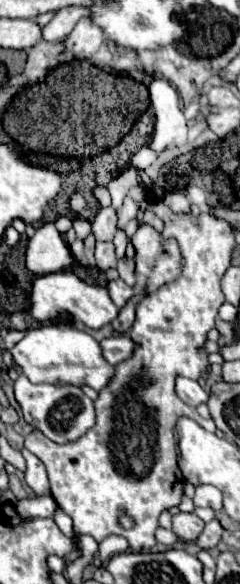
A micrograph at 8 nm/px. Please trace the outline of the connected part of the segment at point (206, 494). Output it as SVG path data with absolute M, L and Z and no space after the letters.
M198 485L194 493L196 507L212 507L214 511L222 509L222 493L214 485Z

